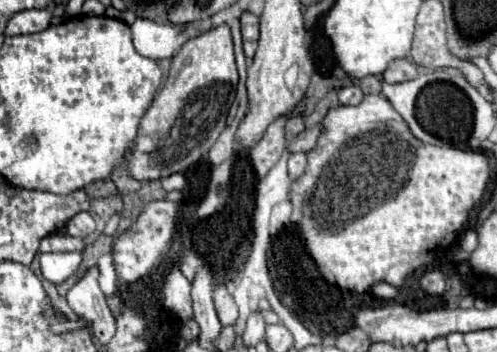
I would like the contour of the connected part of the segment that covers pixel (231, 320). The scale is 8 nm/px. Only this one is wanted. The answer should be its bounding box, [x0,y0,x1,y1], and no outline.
[213,285,237,325]

